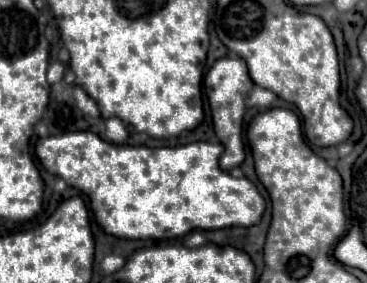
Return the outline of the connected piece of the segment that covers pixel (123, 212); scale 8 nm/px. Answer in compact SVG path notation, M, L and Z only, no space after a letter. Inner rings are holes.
M73 131L39 139L35 153L41 165L67 181L67 185L83 191L91 199L91 209L97 223L121 239L175 239L193 229L221 229L221 227L251 227L261 221L265 199L249 179L237 179L219 169L221 143L189 143L181 147L133 147L113 145L91 131Z

